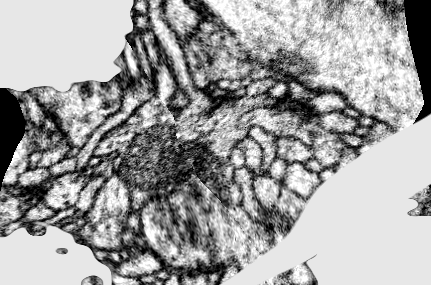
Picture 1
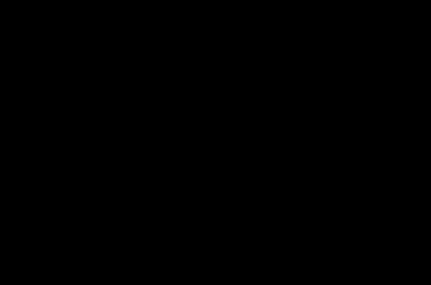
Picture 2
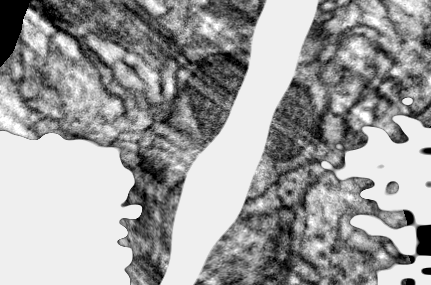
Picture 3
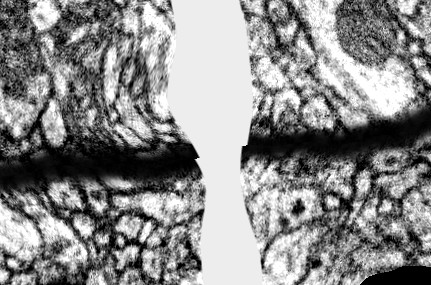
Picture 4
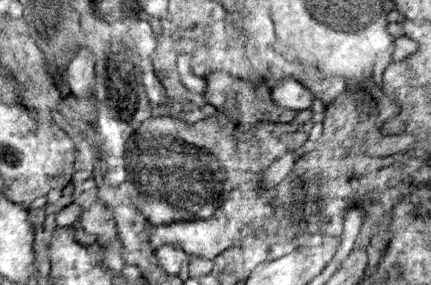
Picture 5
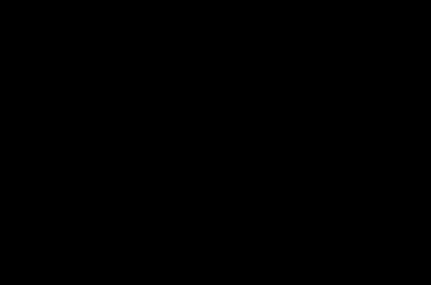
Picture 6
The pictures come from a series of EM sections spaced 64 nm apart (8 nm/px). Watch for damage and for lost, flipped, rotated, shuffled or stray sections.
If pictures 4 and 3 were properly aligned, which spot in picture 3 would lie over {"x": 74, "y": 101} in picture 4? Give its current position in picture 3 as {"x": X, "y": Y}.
{"x": 128, "y": 14}

